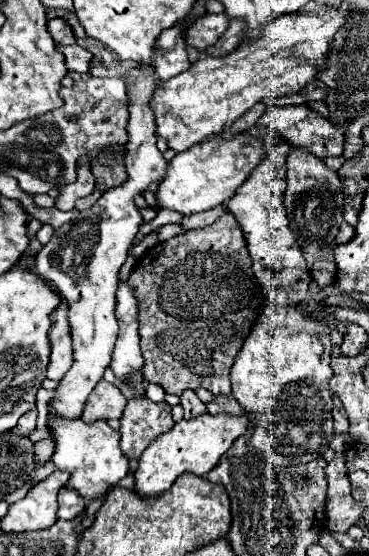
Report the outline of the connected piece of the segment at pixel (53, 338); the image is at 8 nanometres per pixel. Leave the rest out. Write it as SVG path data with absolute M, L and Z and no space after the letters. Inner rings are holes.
M62 300L60 306L52 312L50 328L50 364L46 376L60 380L72 366L72 336L68 336L68 302Z

